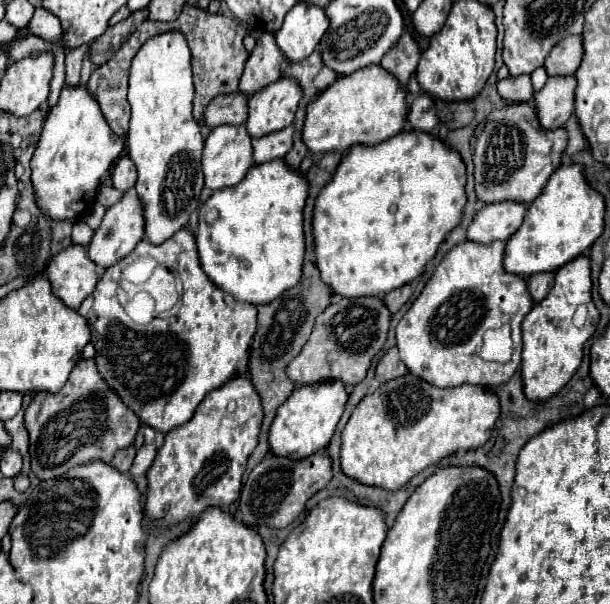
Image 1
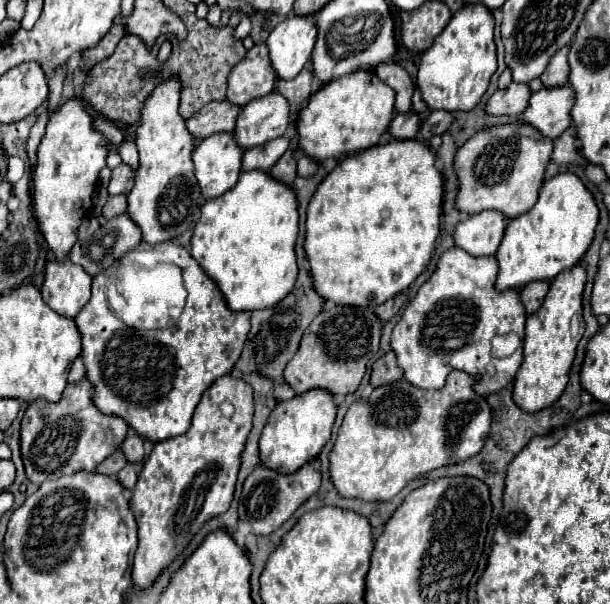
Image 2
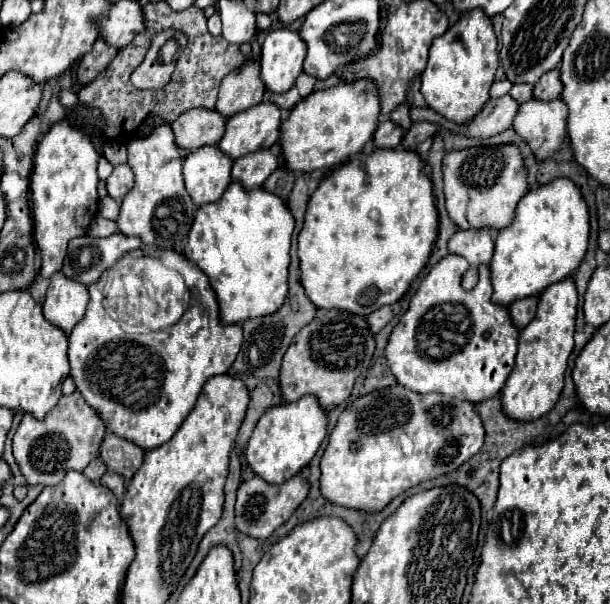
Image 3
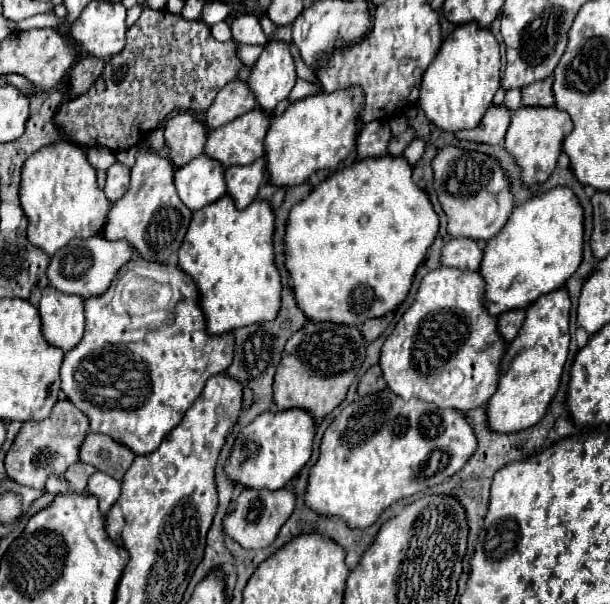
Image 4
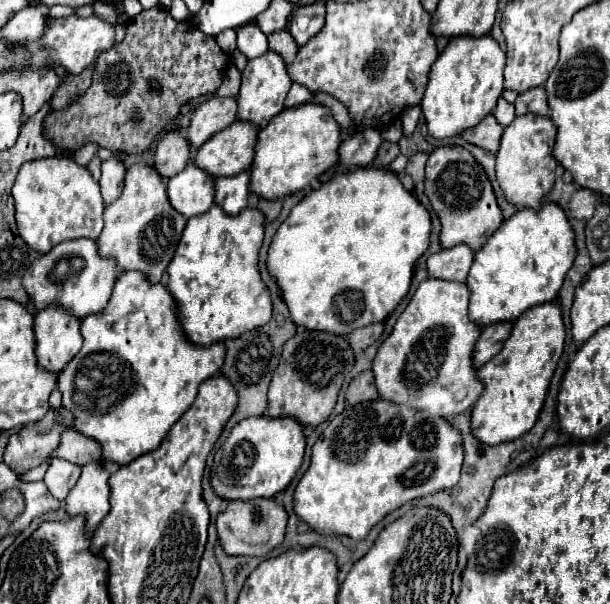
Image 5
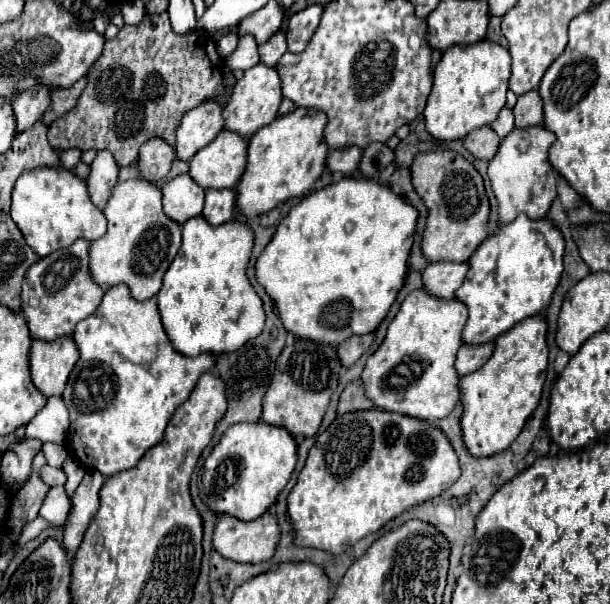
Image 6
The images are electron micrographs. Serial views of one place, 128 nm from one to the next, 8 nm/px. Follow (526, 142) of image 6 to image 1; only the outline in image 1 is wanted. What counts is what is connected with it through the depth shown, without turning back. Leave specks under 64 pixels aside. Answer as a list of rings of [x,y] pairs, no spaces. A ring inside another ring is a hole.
[[[574,76],[548,78],[546,86],[534,94],[536,112],[544,128],[558,128],[568,122],[574,112]]]

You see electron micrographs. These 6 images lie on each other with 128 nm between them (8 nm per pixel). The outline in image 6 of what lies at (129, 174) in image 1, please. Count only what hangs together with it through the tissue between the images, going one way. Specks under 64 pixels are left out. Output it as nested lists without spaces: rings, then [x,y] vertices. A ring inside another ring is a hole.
[[[100,150],[94,162],[90,164],[90,176],[88,176],[88,190],[90,198],[98,208],[104,208],[110,200],[112,186],[118,182],[118,164],[114,162],[114,156],[108,150]]]

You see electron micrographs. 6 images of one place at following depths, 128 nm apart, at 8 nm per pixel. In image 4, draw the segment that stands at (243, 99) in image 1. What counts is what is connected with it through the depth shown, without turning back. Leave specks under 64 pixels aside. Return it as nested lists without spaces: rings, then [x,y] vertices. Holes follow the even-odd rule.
[[[182,112],[170,118],[164,128],[166,146],[170,148],[170,160],[176,166],[184,166],[192,158],[200,156],[204,152],[208,134],[208,126],[196,120],[190,112]]]

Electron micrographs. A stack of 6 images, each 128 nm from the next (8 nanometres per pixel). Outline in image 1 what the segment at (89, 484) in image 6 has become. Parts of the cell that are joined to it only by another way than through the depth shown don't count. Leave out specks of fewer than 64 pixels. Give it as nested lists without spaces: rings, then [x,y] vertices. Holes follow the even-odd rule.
[[[144,436],[144,438],[146,438],[146,442],[144,442],[144,446],[138,450],[136,460],[134,460],[134,464],[132,464],[132,470],[130,470],[132,476],[140,476],[140,474],[144,474],[144,472],[150,468],[154,456],[156,456],[154,436]]]

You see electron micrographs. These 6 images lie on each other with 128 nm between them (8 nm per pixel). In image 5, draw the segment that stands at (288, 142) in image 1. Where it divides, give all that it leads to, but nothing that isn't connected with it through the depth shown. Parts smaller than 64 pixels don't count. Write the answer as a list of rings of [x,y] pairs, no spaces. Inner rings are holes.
[[[248,172],[216,180],[216,204],[220,204],[226,214],[236,216],[240,210],[244,210],[248,206],[248,196],[250,196]]]

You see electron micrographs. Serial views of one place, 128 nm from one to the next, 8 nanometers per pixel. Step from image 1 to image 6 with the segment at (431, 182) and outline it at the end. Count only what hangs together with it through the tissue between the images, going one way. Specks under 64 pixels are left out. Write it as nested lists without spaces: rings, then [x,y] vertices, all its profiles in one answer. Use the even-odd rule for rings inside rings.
[[[350,178],[314,190],[278,224],[274,238],[256,262],[256,278],[274,298],[288,332],[320,344],[338,346],[348,336],[374,332],[386,318],[404,286],[408,256],[414,244],[418,210],[390,186],[370,178]]]

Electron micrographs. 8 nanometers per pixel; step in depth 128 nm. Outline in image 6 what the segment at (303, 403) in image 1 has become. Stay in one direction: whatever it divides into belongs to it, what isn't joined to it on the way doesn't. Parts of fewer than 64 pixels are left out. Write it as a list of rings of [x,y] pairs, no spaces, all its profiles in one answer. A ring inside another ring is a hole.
[[[240,422],[228,428],[222,440],[204,460],[200,496],[214,510],[232,514],[240,520],[254,520],[262,516],[274,502],[280,490],[288,484],[298,462],[298,446],[292,434],[264,422]]]

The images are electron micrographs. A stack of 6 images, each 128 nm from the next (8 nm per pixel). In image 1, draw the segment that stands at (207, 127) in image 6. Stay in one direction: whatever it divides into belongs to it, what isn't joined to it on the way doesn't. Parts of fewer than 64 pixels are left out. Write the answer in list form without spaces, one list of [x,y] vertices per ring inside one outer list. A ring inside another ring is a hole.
[[[264,32],[258,38],[256,48],[246,62],[238,90],[248,96],[262,90],[264,86],[276,82],[282,76],[282,64],[286,60],[284,60],[284,56],[280,56],[280,50],[276,48],[276,40],[272,40],[272,36],[274,34]]]

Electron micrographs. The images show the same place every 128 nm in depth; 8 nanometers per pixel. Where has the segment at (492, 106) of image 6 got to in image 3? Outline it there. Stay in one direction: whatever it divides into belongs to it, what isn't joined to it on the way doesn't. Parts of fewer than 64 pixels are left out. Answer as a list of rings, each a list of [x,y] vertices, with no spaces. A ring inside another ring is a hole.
[[[474,8],[464,12],[454,26],[432,42],[426,68],[420,76],[420,92],[426,104],[450,122],[464,124],[472,120],[488,102],[488,92],[498,68],[498,42],[492,20]]]

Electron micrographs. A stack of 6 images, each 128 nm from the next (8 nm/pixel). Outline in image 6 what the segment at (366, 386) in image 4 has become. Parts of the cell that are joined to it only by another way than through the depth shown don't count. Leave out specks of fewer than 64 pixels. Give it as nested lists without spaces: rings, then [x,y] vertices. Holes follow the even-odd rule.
[[[362,380],[350,382],[350,384],[344,388],[342,396],[340,396],[338,414],[352,412],[352,410],[368,410],[368,408],[374,408],[374,404],[368,400],[368,396],[366,396],[366,392],[364,392]]]

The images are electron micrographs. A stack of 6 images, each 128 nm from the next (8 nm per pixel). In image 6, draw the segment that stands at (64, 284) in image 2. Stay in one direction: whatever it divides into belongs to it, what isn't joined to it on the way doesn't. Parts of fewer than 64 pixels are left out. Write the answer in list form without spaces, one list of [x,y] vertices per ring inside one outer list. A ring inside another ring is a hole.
[[[64,336],[64,340],[54,340],[54,344],[32,340],[30,348],[32,382],[44,396],[48,398],[62,396],[64,384],[76,362],[78,348],[70,336]]]

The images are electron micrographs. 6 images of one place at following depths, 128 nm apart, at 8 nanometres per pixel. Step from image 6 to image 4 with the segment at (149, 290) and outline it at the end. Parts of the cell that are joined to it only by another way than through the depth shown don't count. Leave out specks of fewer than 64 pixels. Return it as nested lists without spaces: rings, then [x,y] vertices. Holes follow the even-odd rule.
[[[138,144],[136,164],[132,166],[130,188],[120,200],[112,204],[106,220],[104,238],[106,240],[126,238],[142,258],[156,262],[166,262],[170,254],[178,252],[186,236],[186,228],[190,224],[192,212],[190,208],[184,208],[184,202],[180,200],[180,196],[176,196],[174,172],[176,166],[172,164],[172,160],[160,156],[154,148],[146,144]]]

